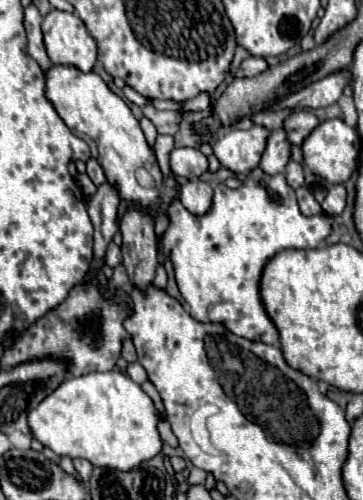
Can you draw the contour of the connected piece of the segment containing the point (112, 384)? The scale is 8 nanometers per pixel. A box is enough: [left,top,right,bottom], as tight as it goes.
[27,369,161,471]

